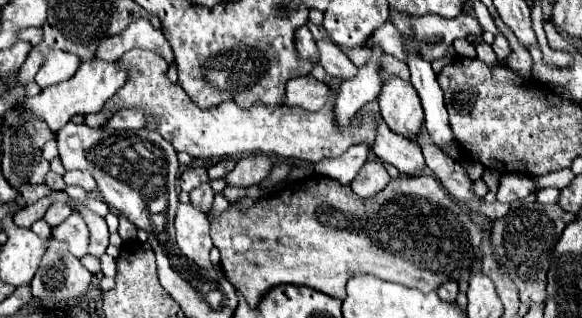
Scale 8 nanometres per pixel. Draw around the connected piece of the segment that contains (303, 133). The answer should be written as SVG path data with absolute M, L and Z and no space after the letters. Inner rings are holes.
M134 48L126 52L118 64L128 70L128 80L122 90L114 94L112 102L106 102L102 112L118 112L120 108L142 110L146 130L158 130L162 138L172 142L176 152L186 152L192 158L234 158L240 154L262 152L282 158L320 162L324 158L338 158L346 148L358 142L372 146L374 124L380 120L380 114L366 114L362 124L350 124L338 130L338 124L334 122L334 100L318 112L306 112L298 106L252 106L246 110L234 102L222 102L220 106L202 110L188 98L182 86L172 84L166 78L168 64L154 52Z

